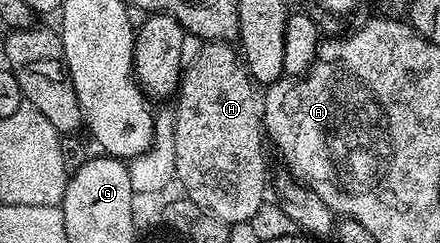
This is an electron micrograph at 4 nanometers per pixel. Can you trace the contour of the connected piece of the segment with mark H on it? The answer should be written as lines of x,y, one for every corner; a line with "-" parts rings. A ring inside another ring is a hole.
209,41
201,44
195,50
192,62
187,62
186,68
183,70
180,78
180,87
178,90
178,98
180,102
174,108
174,116
176,119
176,177
178,181
184,184
187,200
198,203
198,207
202,207
206,211
210,211
214,215
218,215
218,219
222,219
230,227
243,221
251,222
256,211
266,201
264,195
264,184
268,181
268,165
264,162
264,143
266,145
266,134
264,127
264,116
262,114
262,101
256,92
257,86
254,84
252,77
248,74
248,66
244,63
244,58
238,52
235,44
227,41

